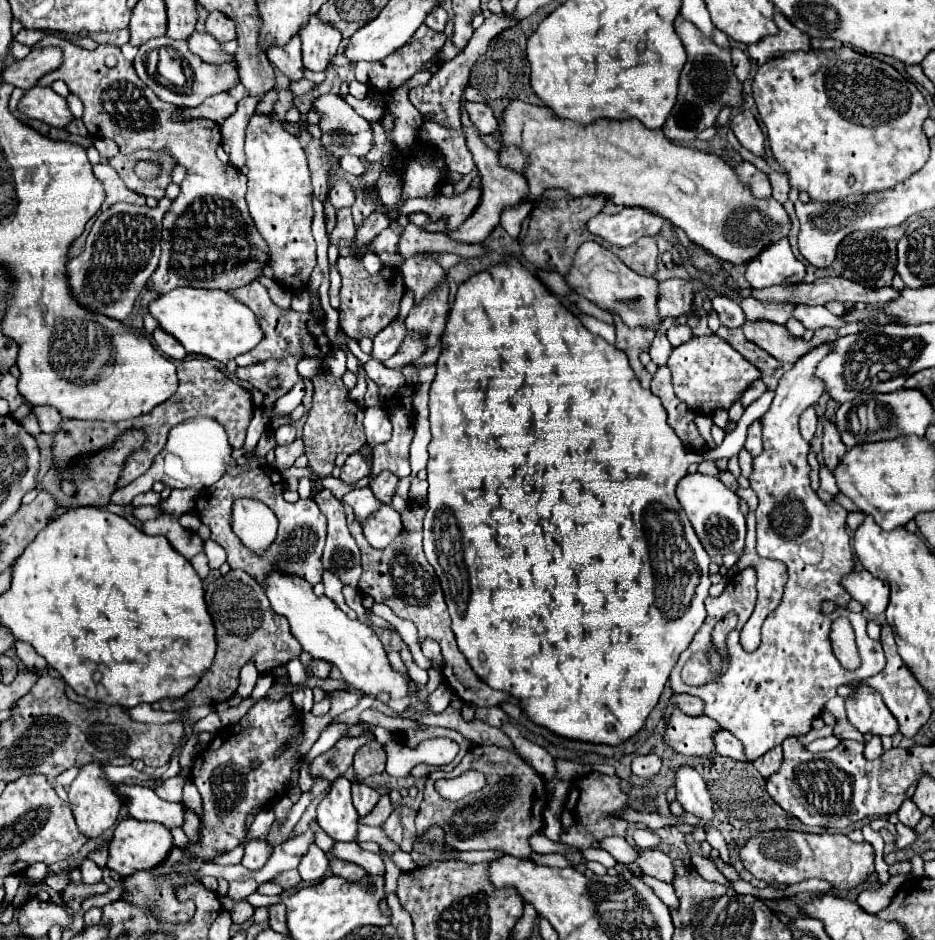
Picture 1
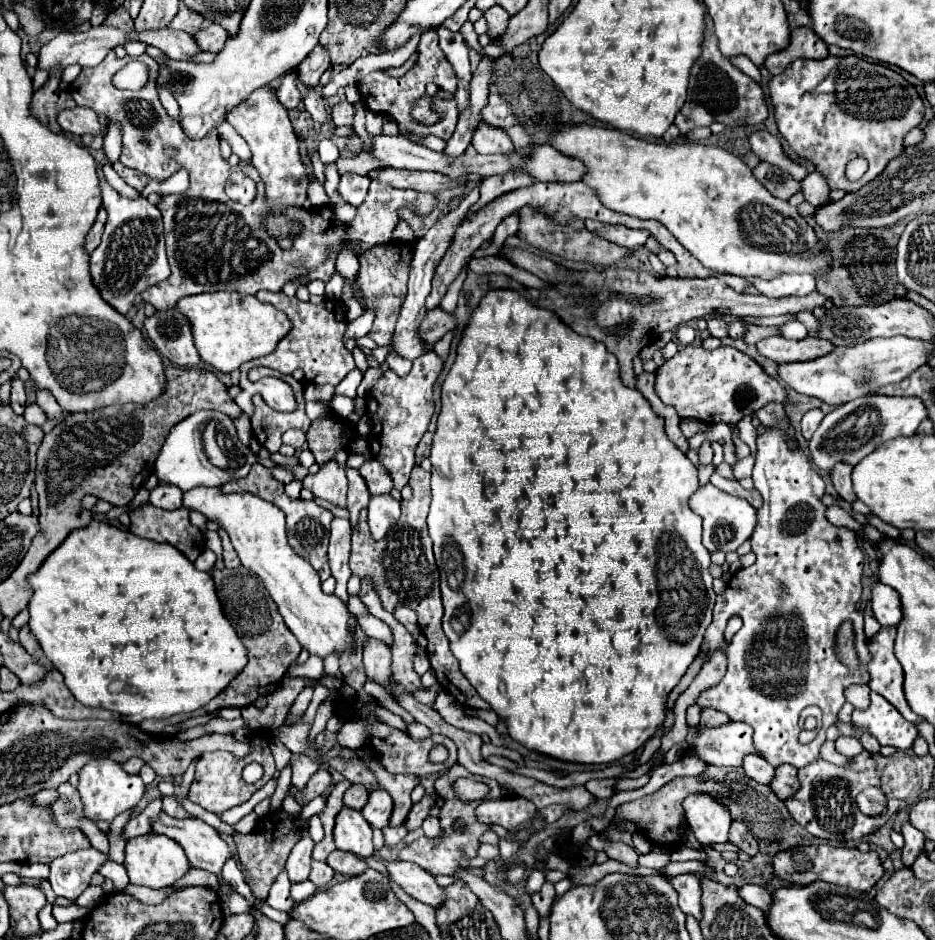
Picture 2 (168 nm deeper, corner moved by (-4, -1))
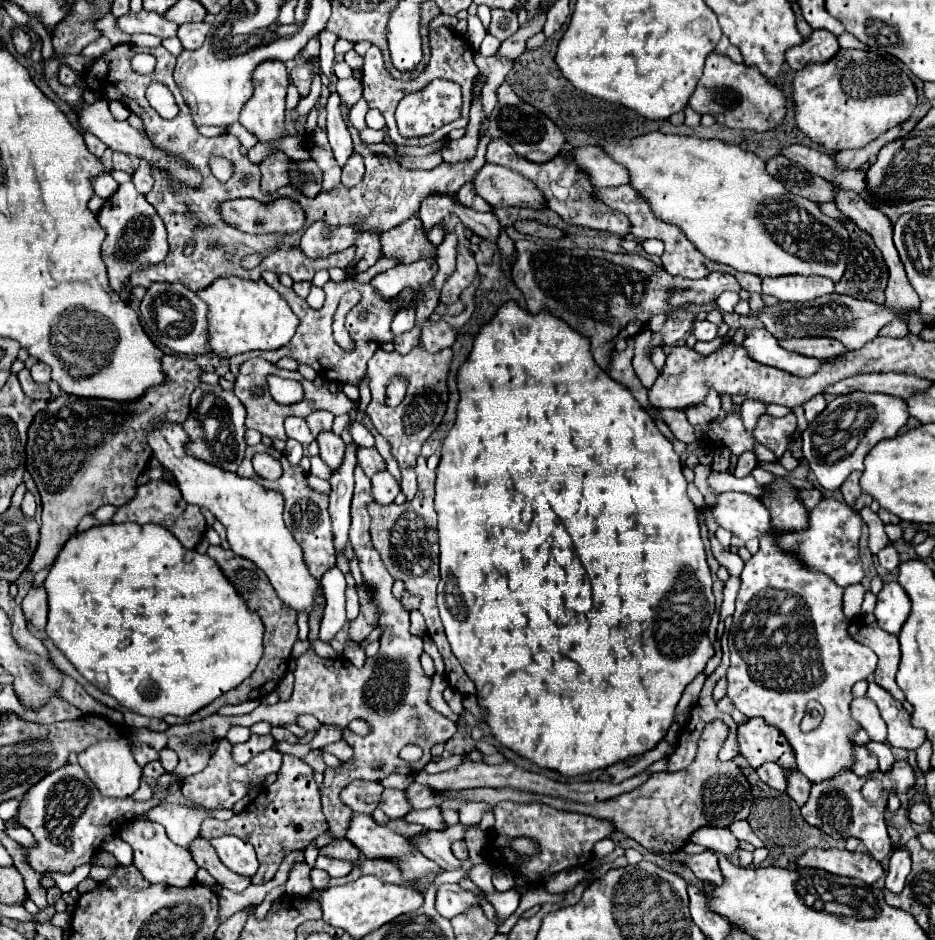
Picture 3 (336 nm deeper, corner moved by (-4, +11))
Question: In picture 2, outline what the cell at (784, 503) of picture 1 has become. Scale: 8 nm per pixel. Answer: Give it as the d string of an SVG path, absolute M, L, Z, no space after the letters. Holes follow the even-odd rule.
M781 422L765 428L765 434L757 436L757 460L751 476L755 488L763 496L763 506L757 510L757 526L751 536L751 548L757 560L753 566L735 572L727 582L725 592L717 596L713 622L707 628L699 652L699 656L707 662L715 650L723 650L727 656L727 672L719 684L699 694L697 704L701 708L715 708L725 712L731 720L749 724L753 728L753 744L769 764L779 766L787 762L795 768L803 768L819 758L819 746L825 742L825 730L835 724L837 712L845 704L843 690L851 684L869 682L869 672L865 668L849 670L833 652L835 632L843 620L851 620L855 624L855 646L863 664L869 664L873 656L869 656L867 650L863 614L857 612L863 576L863 552L857 544L857 532L849 530L847 526L835 526L827 520L827 506L821 502L825 494L825 482L811 468L809 456L797 440L797 432L789 434L779 424ZM733 614L743 618L743 628L733 636L731 642L725 642L723 630ZM811 704L817 704L823 710L823 726L813 742L799 744L799 712Z

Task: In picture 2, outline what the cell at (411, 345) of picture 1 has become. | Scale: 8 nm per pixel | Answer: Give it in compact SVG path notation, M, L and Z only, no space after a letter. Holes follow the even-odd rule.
M441 308L429 310L419 326L419 336L427 346L433 346L439 338L443 338L449 330L455 328L453 316L445 314Z

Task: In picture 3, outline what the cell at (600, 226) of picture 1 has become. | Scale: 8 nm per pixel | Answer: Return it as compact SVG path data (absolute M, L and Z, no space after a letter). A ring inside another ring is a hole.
M493 140L487 146L487 162L507 166L511 170L521 172L529 180L533 180L547 194L549 210L557 212L565 222L569 222L573 226L605 230L605 232L611 232L611 234L621 234L621 236L625 236L629 232L627 216L623 216L617 210L605 208L605 204L601 204L601 200L597 200L593 182L585 176L585 172L581 172L581 168L577 168L575 162L569 162L565 156L555 156L547 164L533 164L533 162L517 156L517 152L513 152L513 148L505 140Z

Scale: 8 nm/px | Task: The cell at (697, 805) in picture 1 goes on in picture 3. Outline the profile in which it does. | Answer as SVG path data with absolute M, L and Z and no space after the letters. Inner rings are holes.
M699 828L693 836L691 836L691 842L695 844L701 844L705 846L707 850L713 850L717 854L723 854L723 856L731 856L737 846L739 846L739 840L731 834L729 828Z

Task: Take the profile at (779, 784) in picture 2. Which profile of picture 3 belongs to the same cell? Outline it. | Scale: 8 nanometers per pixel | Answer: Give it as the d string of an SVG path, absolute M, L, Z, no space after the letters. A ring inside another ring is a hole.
M789 772L787 784L789 784L787 794L797 802L797 806L805 806L807 798L809 798L811 782L805 780L805 776L801 776L801 772Z

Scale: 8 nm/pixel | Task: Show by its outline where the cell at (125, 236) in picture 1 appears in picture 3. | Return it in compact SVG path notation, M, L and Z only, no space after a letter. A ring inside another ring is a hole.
M133 182L121 184L117 192L109 200L105 200L105 206L97 214L97 220L101 228L107 232L107 238L103 242L103 260L107 264L109 280L115 292L119 292L119 288L133 272L159 264L167 256L169 246L165 226L157 216L155 208L145 200L143 194L135 190Z

